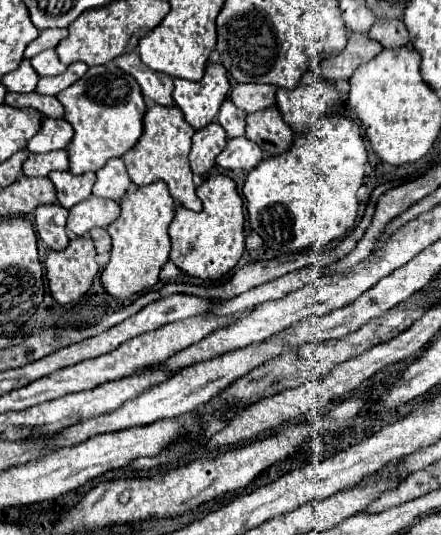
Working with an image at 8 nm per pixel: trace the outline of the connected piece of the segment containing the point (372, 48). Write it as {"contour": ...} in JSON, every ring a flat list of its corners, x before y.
{"contour":[[352,33,348,37,348,45,346,49,332,59,322,61,322,79,330,81,332,85,340,79,350,79,354,69,362,65,362,61,370,61,372,57,376,57,384,47,378,45,376,41,372,41,368,35,360,35,360,33]]}

